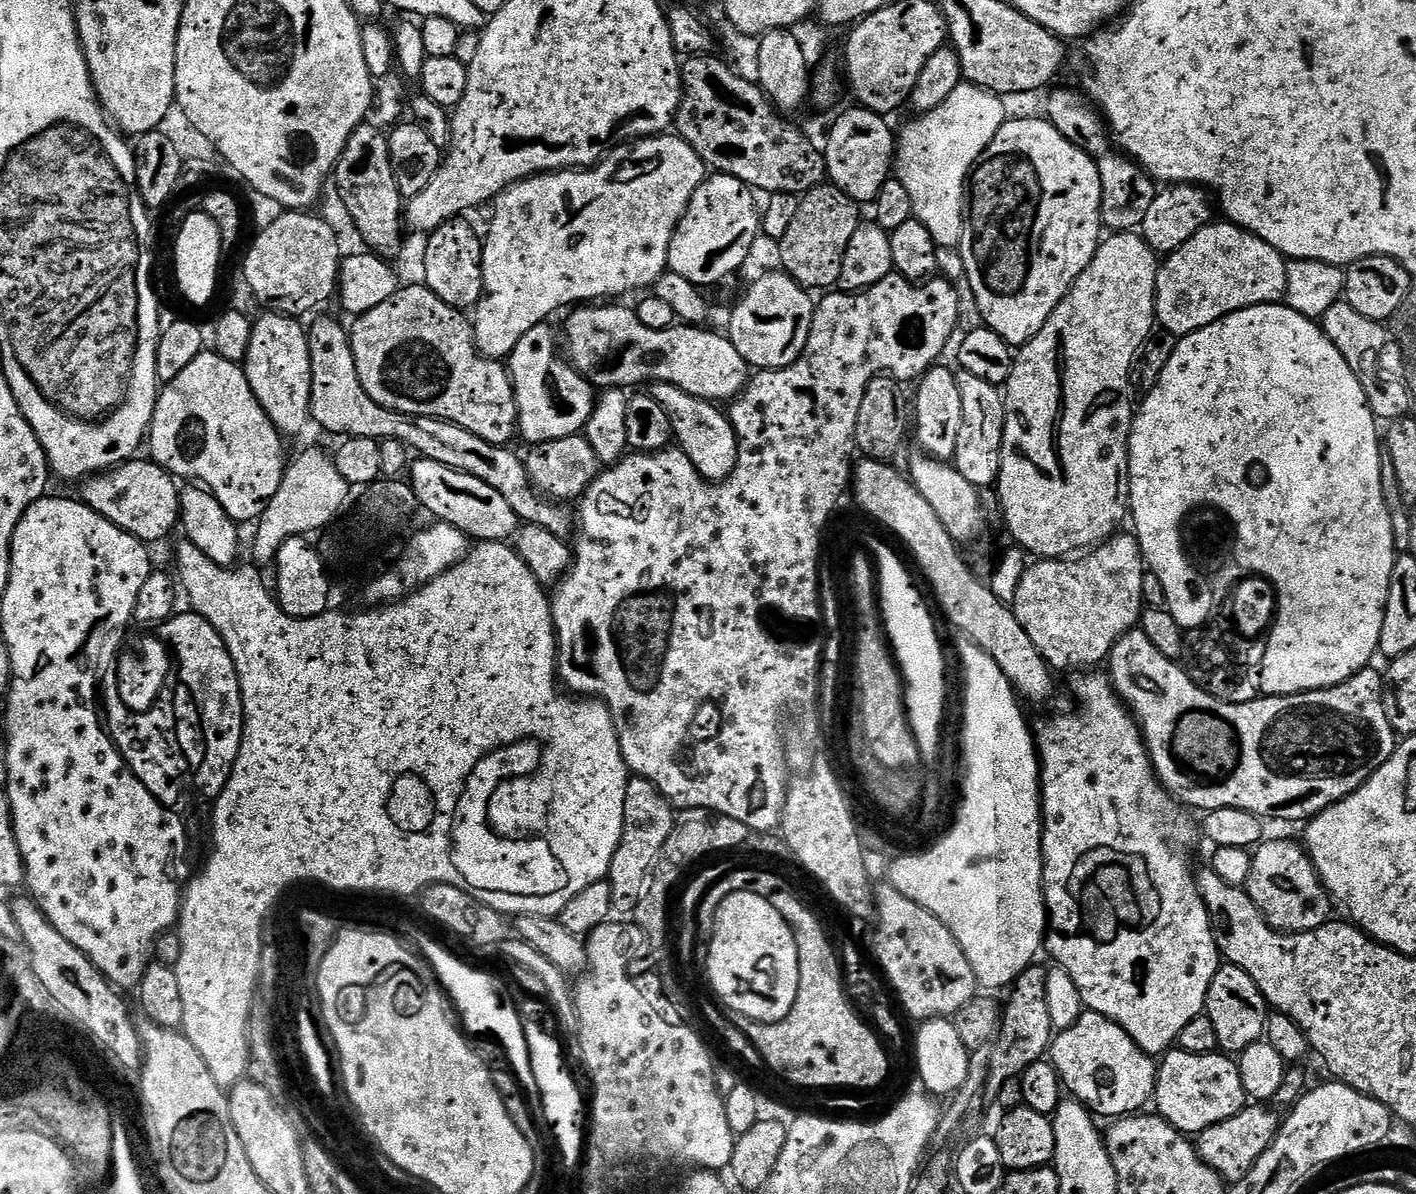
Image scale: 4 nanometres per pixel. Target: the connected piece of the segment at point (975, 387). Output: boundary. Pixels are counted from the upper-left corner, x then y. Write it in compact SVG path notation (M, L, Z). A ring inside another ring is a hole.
M960 370L956 372L958 394L962 394L962 430L958 430L958 446L954 467L966 482L976 488L988 490L1000 479L1000 455L1004 437L1004 397L997 385L986 382L974 374Z

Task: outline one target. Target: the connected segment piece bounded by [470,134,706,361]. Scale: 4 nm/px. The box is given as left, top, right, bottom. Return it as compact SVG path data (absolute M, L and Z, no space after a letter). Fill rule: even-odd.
M661 134L641 138L621 147L612 149L599 164L591 168L579 170L561 170L559 172L540 172L536 176L528 176L517 184L509 186L500 193L494 201L494 218L488 231L483 237L484 253L482 254L482 278L484 292L480 296L474 311L470 316L472 333L476 339L476 347L482 356L489 360L503 361L512 355L514 346L522 342L522 334L530 334L534 326L545 323L559 308L571 309L585 302L600 302L605 298L620 298L623 292L632 292L635 288L651 289L657 279L668 271L668 255L670 254L670 238L674 238L674 230L678 222L682 222L682 214L686 214L686 206L690 206L690 198L694 198L694 190L702 186L706 179L704 160L676 134Z

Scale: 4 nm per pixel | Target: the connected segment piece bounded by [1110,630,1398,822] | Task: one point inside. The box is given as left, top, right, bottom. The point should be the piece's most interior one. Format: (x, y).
(1278, 757)

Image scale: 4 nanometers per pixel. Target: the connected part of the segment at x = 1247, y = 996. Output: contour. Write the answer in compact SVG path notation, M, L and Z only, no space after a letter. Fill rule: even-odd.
M1226 962L1215 972L1214 979L1210 982L1205 1013L1214 1022L1220 1048L1228 1054L1239 1054L1254 1042L1263 1039L1270 1008L1250 974L1241 967Z

